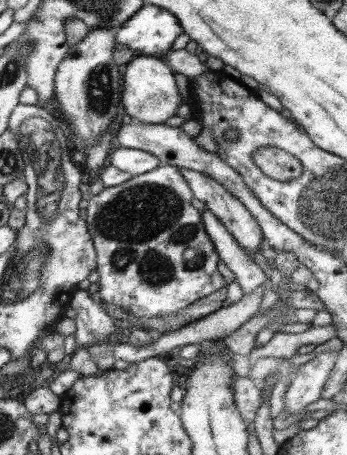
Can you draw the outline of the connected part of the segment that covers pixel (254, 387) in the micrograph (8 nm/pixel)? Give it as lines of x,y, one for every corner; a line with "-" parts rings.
239,375
232,378
232,391
234,391
234,404
236,410
250,423
256,418
256,413
261,407
261,388
258,383
248,376

